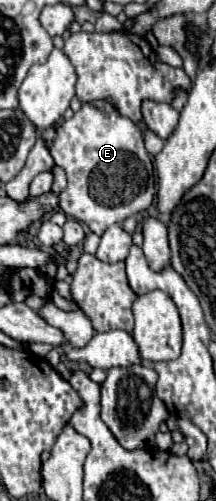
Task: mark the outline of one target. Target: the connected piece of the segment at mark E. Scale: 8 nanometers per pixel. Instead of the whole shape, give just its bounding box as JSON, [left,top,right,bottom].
[42,102,156,236]

